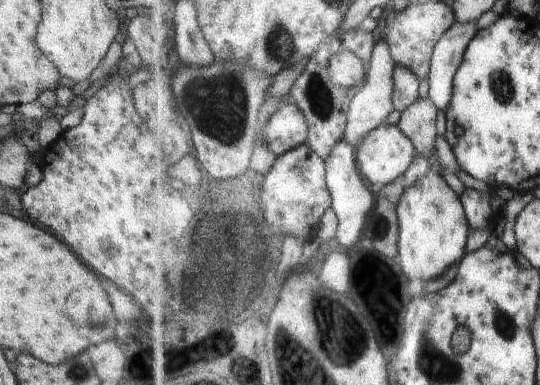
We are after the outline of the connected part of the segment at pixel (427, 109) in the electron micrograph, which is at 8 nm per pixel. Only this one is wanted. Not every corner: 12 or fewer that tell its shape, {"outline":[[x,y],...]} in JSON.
{"outline":[[431,96],[402,113],[399,126],[429,159],[437,153],[439,108]]}

